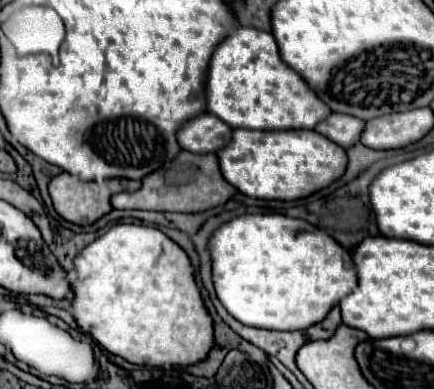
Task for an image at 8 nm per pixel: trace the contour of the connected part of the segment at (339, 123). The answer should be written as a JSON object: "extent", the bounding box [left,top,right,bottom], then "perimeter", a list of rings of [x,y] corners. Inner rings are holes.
{"extent":[314,113,364,149],"perimeter":[[[332,113],[314,127],[314,131],[318,131],[320,135],[328,137],[330,141],[334,141],[344,149],[358,143],[362,129],[364,129],[362,119],[356,119],[352,115],[342,115],[342,113]]]}

